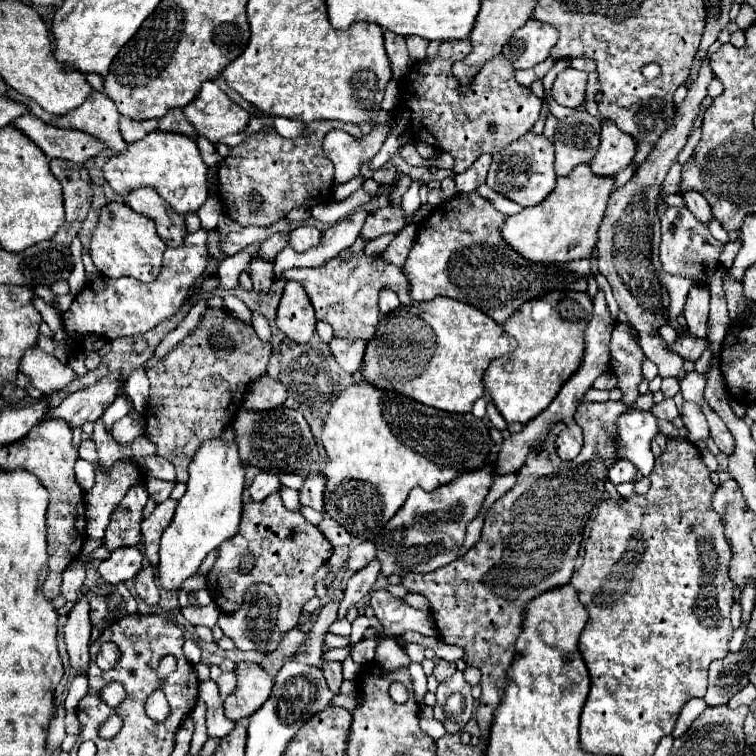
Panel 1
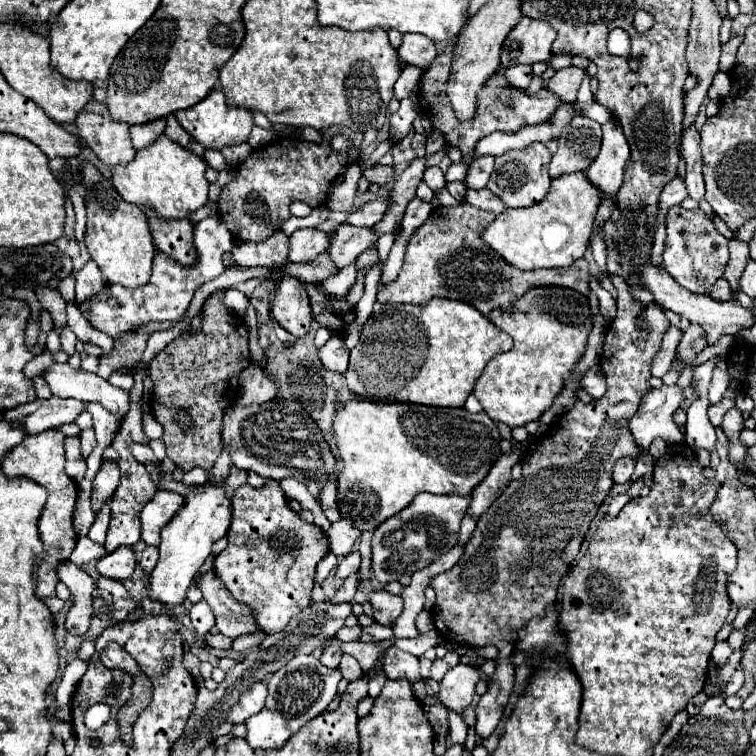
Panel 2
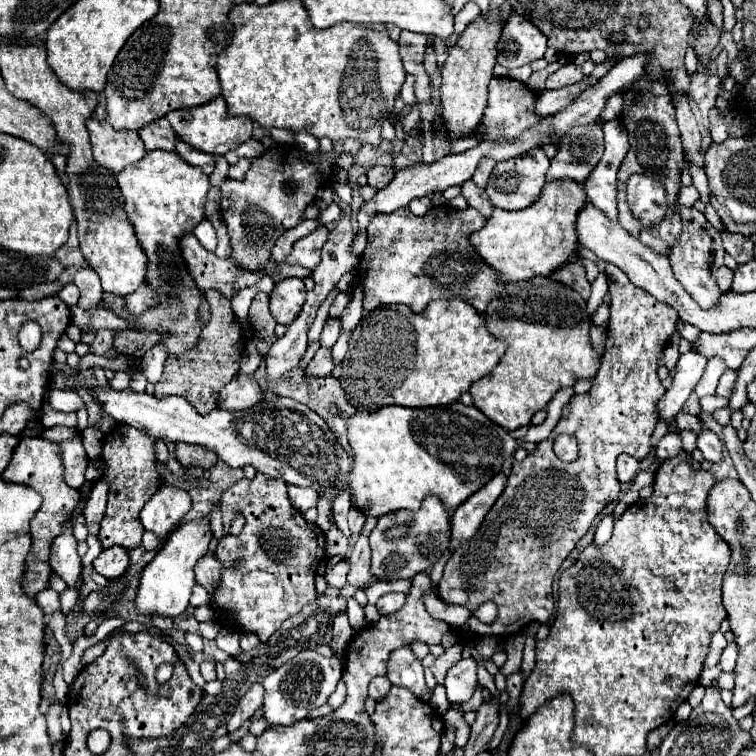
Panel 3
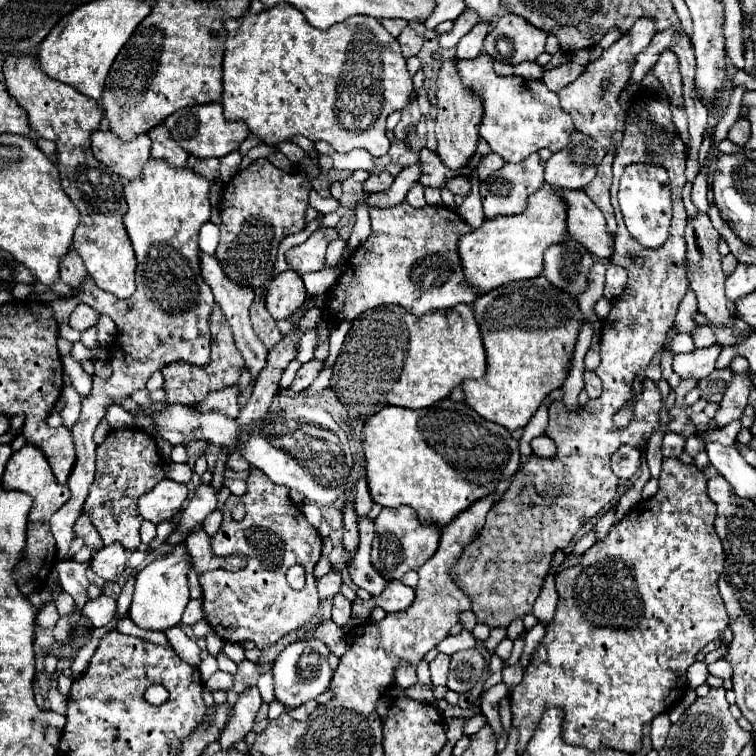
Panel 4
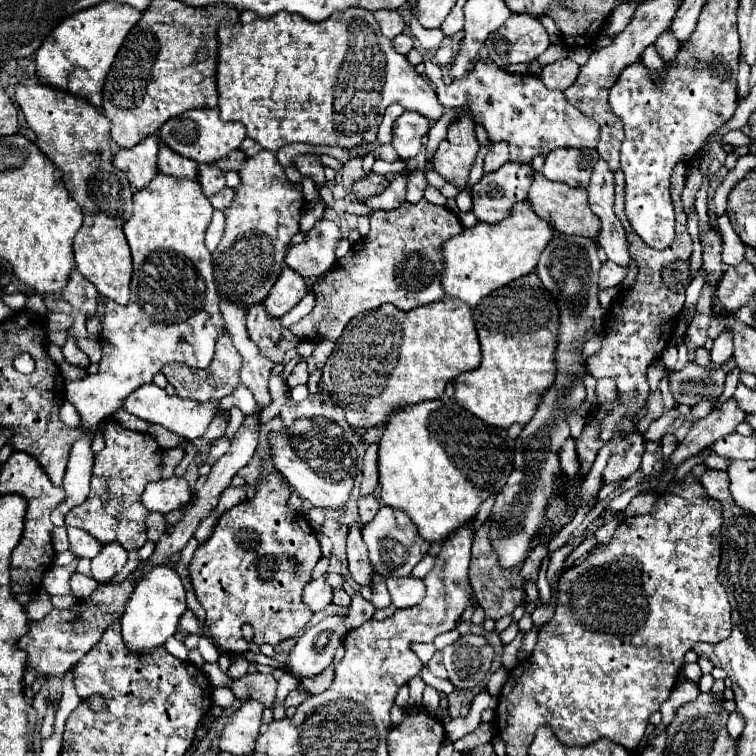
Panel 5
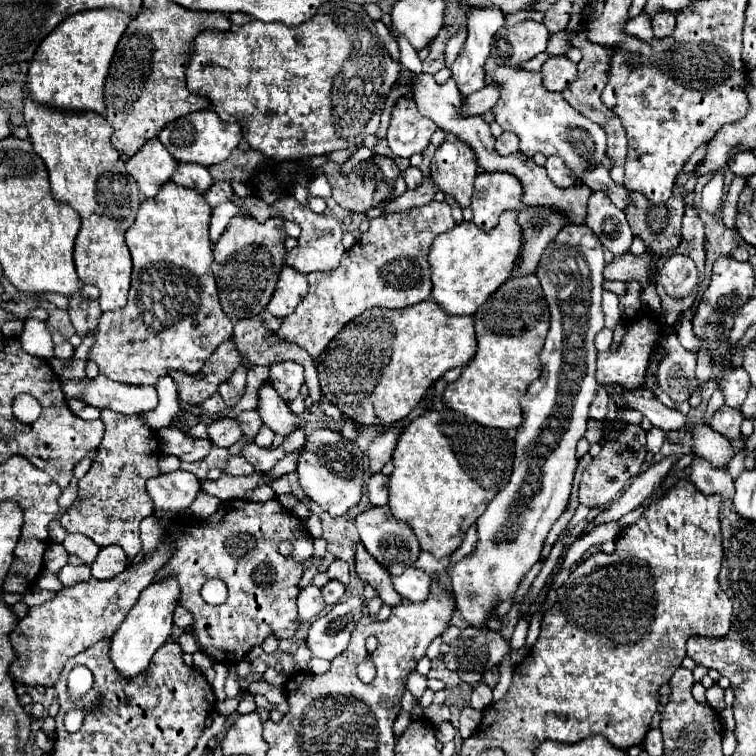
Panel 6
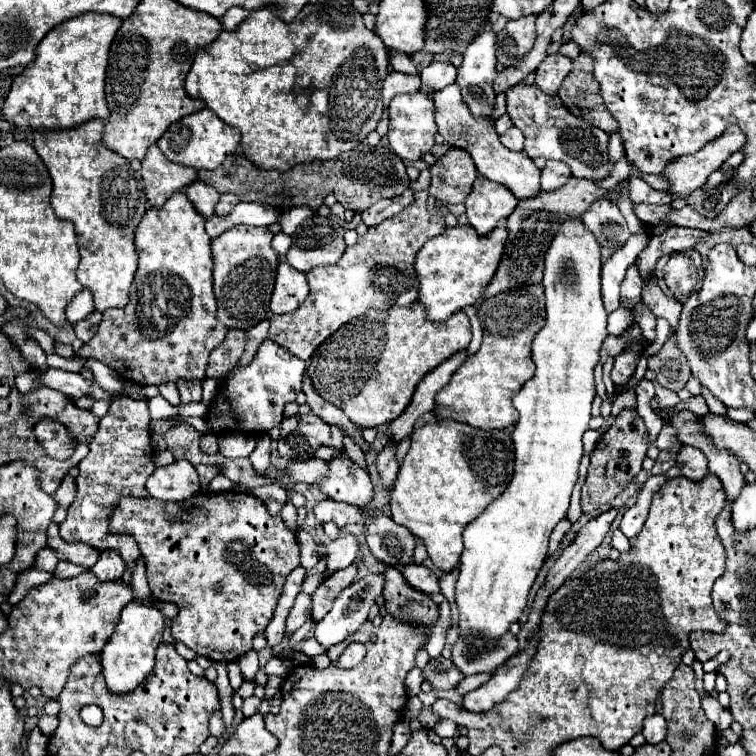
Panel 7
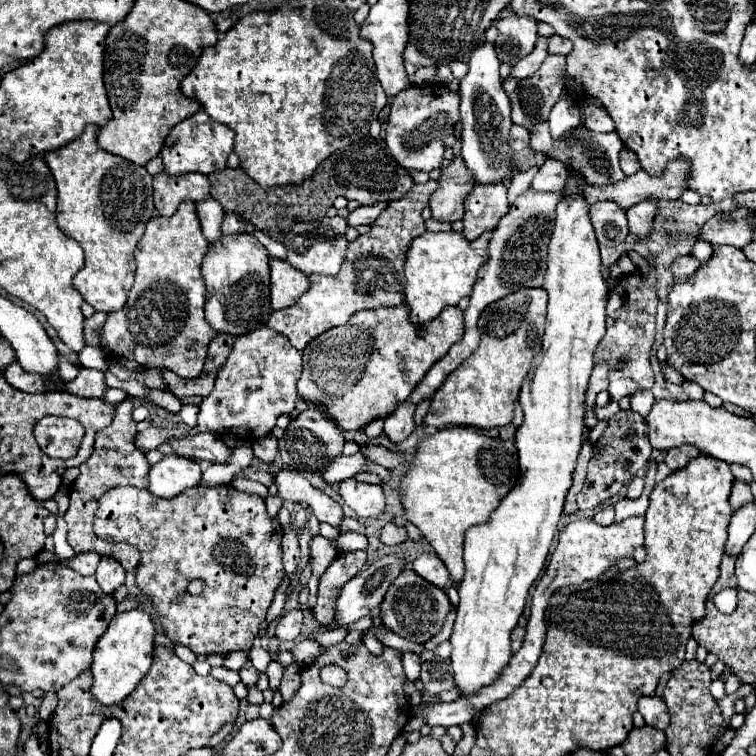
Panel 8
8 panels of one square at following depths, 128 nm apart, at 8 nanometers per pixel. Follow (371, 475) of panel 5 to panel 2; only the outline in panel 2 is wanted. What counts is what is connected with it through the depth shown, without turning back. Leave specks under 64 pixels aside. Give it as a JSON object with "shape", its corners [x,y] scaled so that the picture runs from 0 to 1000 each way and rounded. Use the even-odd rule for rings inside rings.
{"shape":[[[450,688],[431,701],[431,709],[437,714],[437,730],[444,733],[447,738],[455,738],[458,733],[466,730],[468,717],[476,712],[476,701],[460,693],[460,688]]]}

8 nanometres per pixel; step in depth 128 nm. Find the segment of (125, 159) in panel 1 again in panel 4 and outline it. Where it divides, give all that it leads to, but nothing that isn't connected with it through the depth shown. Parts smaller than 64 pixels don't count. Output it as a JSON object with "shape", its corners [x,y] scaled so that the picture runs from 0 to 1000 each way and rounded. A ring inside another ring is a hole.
{"shape":[[[198,209],[190,217],[190,225],[185,230],[185,235],[172,238],[164,246],[164,259],[169,267],[169,280],[164,286],[164,299],[169,304],[169,312],[175,317],[180,341],[183,341],[183,357],[180,357],[180,386],[167,394],[167,397],[156,397],[148,389],[132,384],[127,378],[127,373],[122,373],[122,368],[114,365],[108,386],[103,392],[91,396],[71,397],[66,399],[71,419],[78,430],[78,444],[87,447],[91,452],[99,454],[106,451],[107,440],[94,434],[90,429],[94,414],[103,402],[111,399],[116,405],[122,405],[124,410],[146,418],[156,434],[156,444],[151,452],[151,463],[146,471],[146,481],[151,495],[143,503],[135,500],[124,500],[124,511],[116,526],[108,529],[108,548],[103,561],[95,566],[95,577],[98,577],[98,587],[101,587],[101,601],[103,601],[103,611],[93,627],[90,635],[90,646],[95,651],[95,659],[66,685],[66,701],[69,709],[74,714],[74,741],[77,743],[87,743],[95,741],[93,733],[93,720],[101,712],[98,704],[98,690],[103,688],[103,683],[111,675],[111,664],[116,656],[116,646],[124,635],[124,606],[127,606],[127,587],[122,585],[122,574],[130,563],[130,558],[138,553],[138,542],[140,537],[151,534],[151,526],[169,526],[175,519],[193,513],[193,505],[198,500],[201,492],[214,489],[217,484],[233,479],[233,476],[246,476],[254,481],[272,481],[278,476],[278,437],[275,437],[275,418],[280,413],[283,405],[283,392],[278,378],[267,370],[265,365],[265,328],[262,328],[262,304],[270,294],[275,294],[278,288],[278,267],[275,267],[275,257],[278,257],[278,241],[272,235],[265,235],[265,230],[254,230],[254,225],[243,222],[233,222],[233,220],[222,220],[220,214],[212,214],[206,209]]]}

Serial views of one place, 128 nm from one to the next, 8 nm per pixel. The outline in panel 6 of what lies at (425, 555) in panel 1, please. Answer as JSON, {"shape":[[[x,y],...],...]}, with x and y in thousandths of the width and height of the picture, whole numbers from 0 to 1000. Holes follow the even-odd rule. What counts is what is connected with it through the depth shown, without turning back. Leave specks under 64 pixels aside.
{"shape":[[[513,669],[489,672],[487,677],[471,683],[468,693],[474,698],[481,725],[497,738],[497,743],[503,743],[513,757],[519,757],[519,762],[529,762],[540,749],[548,749],[548,743],[553,741],[556,722],[550,709],[545,706],[545,698],[540,696],[540,690],[524,688]]]}

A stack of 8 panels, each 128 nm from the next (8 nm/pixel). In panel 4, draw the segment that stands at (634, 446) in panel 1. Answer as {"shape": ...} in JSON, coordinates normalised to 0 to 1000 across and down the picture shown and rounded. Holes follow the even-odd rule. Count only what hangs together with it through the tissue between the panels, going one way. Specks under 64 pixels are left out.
{"shape":[[[944,455],[944,458],[929,460],[929,463],[921,460],[913,468],[897,468],[897,471],[892,471],[892,492],[902,503],[926,505],[929,500],[934,500],[944,489],[944,481],[947,481],[952,463],[955,463],[955,458]]]}

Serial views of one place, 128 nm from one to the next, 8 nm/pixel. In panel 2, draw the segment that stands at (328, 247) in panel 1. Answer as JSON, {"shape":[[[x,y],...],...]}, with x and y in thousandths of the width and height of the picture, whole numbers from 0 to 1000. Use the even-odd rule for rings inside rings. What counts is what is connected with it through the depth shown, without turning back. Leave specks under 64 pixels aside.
{"shape":[[[500,262],[500,265],[484,267],[481,272],[476,272],[474,278],[468,278],[468,280],[458,288],[458,296],[492,302],[497,294],[505,291],[505,286],[508,286],[508,280],[511,280],[511,272],[513,272],[513,262]]]}

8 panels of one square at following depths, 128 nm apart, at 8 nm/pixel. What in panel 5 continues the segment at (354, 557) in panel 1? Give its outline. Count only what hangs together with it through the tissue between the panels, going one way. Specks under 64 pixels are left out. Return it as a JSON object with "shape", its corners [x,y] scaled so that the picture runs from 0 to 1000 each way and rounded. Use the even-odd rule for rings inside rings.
{"shape":[[[423,762],[423,765],[413,767],[413,770],[402,778],[402,799],[405,799],[413,810],[429,807],[437,796],[439,796],[439,775],[431,770],[431,762]]]}

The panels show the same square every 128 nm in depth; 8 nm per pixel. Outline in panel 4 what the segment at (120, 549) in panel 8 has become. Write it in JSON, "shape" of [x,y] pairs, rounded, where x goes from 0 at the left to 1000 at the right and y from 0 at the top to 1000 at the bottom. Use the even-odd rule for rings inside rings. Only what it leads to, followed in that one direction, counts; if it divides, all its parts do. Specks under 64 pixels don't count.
{"shape":[[[159,566],[159,569],[146,569],[140,582],[130,590],[127,595],[127,635],[119,643],[116,661],[111,667],[111,677],[119,677],[119,685],[135,712],[138,720],[159,717],[167,728],[180,728],[185,722],[185,693],[188,685],[183,680],[180,661],[201,648],[212,635],[217,635],[217,611],[206,598],[206,582],[201,574],[185,569],[185,566]]]}

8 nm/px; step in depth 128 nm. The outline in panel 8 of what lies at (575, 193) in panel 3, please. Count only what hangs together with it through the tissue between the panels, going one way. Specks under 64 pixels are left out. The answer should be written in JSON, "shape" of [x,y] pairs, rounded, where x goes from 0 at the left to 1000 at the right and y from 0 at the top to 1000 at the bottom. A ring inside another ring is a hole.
{"shape":[[[595,304],[595,307],[561,307],[558,312],[553,312],[553,315],[545,320],[545,325],[542,325],[542,331],[540,331],[540,339],[537,339],[537,352],[534,352],[534,365],[537,365],[537,397],[534,397],[534,402],[542,407],[542,423],[545,423],[548,429],[574,423],[590,405],[606,405],[606,399],[608,399],[611,394],[616,394],[616,392],[624,389],[624,381],[627,381],[630,368],[632,368],[632,357],[640,352],[640,347],[646,347],[646,320],[648,320],[648,315],[651,315],[651,304],[648,304],[648,310],[638,310],[632,317],[624,317],[624,320],[619,320],[611,307]]]}

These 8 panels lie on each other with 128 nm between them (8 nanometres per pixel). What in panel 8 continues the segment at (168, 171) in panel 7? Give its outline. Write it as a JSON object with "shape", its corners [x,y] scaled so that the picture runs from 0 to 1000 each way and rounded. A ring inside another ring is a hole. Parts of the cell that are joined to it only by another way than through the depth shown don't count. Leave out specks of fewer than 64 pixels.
{"shape":[[[220,225],[201,233],[204,246],[204,272],[212,280],[212,286],[228,286],[238,267],[243,265],[270,265],[278,259],[278,241],[270,230],[254,228],[254,230],[238,230],[228,233],[220,230]]]}

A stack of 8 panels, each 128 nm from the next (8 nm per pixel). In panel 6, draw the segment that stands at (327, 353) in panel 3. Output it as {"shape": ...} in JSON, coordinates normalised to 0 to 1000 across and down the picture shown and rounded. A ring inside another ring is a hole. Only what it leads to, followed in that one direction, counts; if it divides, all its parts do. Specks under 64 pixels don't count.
{"shape":[[[370,479],[360,481],[357,489],[357,505],[362,508],[365,519],[381,532],[389,529],[397,521],[397,511],[402,508],[402,487],[392,479]]]}

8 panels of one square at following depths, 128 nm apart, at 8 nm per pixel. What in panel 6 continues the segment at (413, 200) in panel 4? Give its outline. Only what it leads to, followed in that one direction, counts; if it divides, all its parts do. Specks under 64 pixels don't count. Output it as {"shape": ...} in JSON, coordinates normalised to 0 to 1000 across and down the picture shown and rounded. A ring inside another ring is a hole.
{"shape":[[[540,222],[537,228],[532,228],[534,238],[537,238],[537,249],[545,251],[545,249],[553,249],[556,241],[558,241],[558,228],[553,222]]]}

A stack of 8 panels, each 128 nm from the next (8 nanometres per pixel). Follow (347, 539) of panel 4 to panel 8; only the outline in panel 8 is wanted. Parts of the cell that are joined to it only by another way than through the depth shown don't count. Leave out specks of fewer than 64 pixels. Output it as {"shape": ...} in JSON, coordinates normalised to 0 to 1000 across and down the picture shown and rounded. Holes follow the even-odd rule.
{"shape":[[[534,751],[529,757],[529,762],[516,772],[503,804],[505,804],[505,810],[503,810],[505,825],[513,833],[519,833],[526,841],[540,844],[545,849],[561,852],[561,849],[566,849],[571,841],[577,841],[582,836],[582,831],[587,825],[587,817],[598,807],[598,799],[595,799],[593,788],[582,778],[571,775],[569,770],[558,767],[556,762],[550,765],[550,759],[545,759],[542,751]]]}

